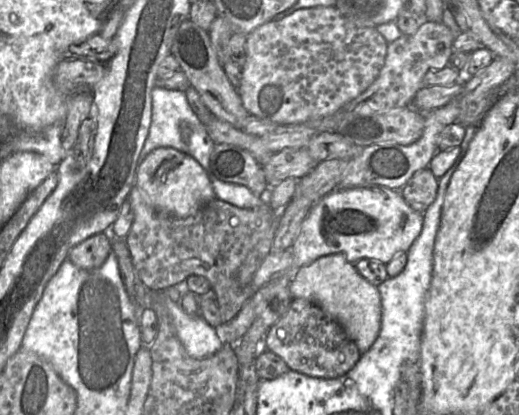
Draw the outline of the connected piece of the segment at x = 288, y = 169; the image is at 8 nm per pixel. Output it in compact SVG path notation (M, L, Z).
M286 148L274 153L262 168L268 185L276 185L287 178L302 178L317 164L306 148Z

